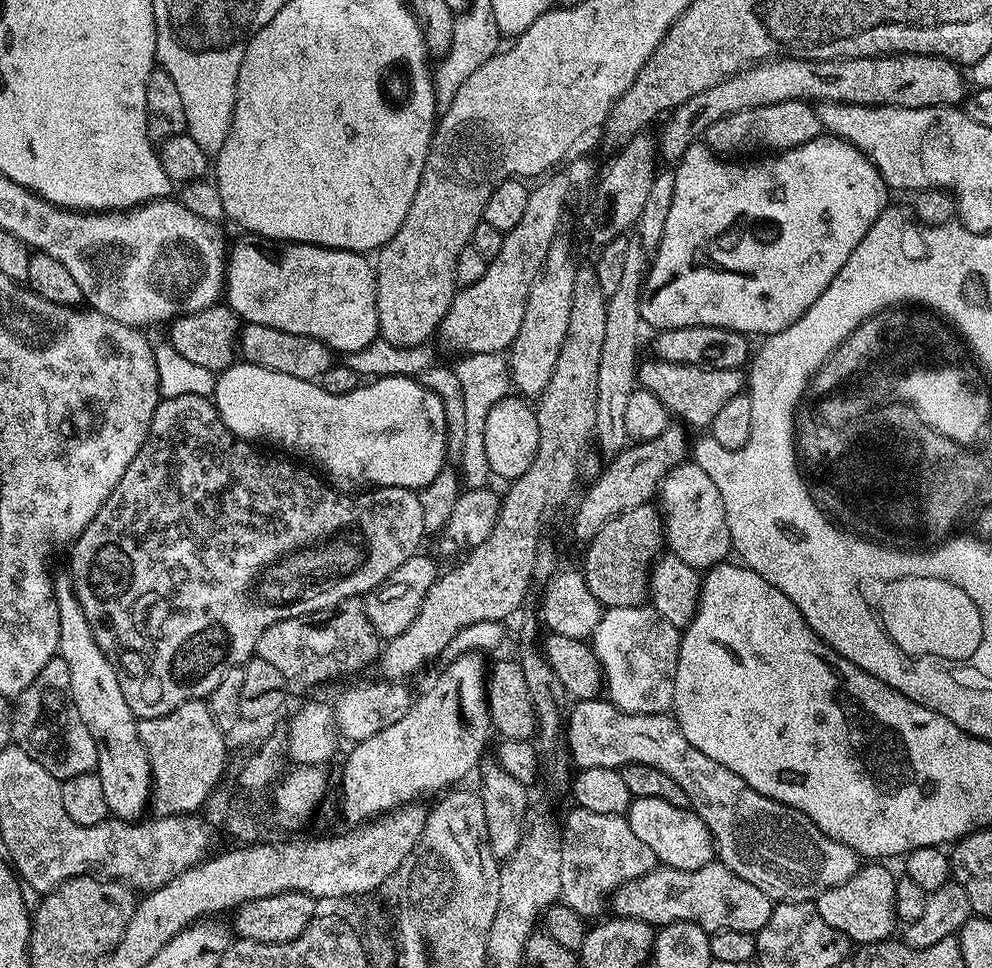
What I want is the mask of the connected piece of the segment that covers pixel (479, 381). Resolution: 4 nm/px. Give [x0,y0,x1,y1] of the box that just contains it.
[454,353,511,489]

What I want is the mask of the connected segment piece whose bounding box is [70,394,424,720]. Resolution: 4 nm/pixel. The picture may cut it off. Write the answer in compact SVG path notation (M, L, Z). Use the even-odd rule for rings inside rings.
M182 394L178 398L161 399L160 404L154 410L154 418L150 422L147 442L142 446L142 450L138 450L138 454L134 454L134 462L130 462L130 466L126 466L126 474L122 474L118 486L114 486L110 498L106 498L106 502L98 510L98 514L90 522L90 526L86 526L86 530L82 530L80 537L71 545L72 569L70 569L70 575L72 577L72 589L75 590L78 602L82 606L82 614L86 614L86 622L90 622L90 630L94 634L98 646L108 655L110 662L116 667L118 682L122 686L122 695L126 698L126 706L130 706L132 713L140 720L165 716L174 710L178 710L178 706L182 706L191 700L204 700L214 690L214 686L218 686L218 682L222 682L226 670L239 668L247 664L256 655L258 638L262 638L262 630L266 630L266 626L274 626L274 622L282 622L286 618L294 618L295 616L304 616L308 612L323 612L325 608L332 608L343 600L363 597L376 589L390 574L394 574L394 570L398 570L398 566L402 566L402 562L406 562L411 556L417 555L421 551L420 539L424 536L424 504L416 497L419 495L413 489L372 488L371 490L361 491L356 495L345 494L325 483L315 471L309 470L307 467L304 467L304 469L299 468L296 464L291 464L291 462L296 463L291 459L267 460L262 453L255 452L252 448L255 447L249 441L237 440L236 435L225 426L218 414L215 403L209 397L199 396L198 394Z

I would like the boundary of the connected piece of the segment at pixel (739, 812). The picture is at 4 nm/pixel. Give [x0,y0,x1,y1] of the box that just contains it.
[562,698,861,902]

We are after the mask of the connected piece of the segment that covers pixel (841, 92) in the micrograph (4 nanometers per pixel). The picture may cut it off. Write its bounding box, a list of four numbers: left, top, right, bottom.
[655,54,966,162]

